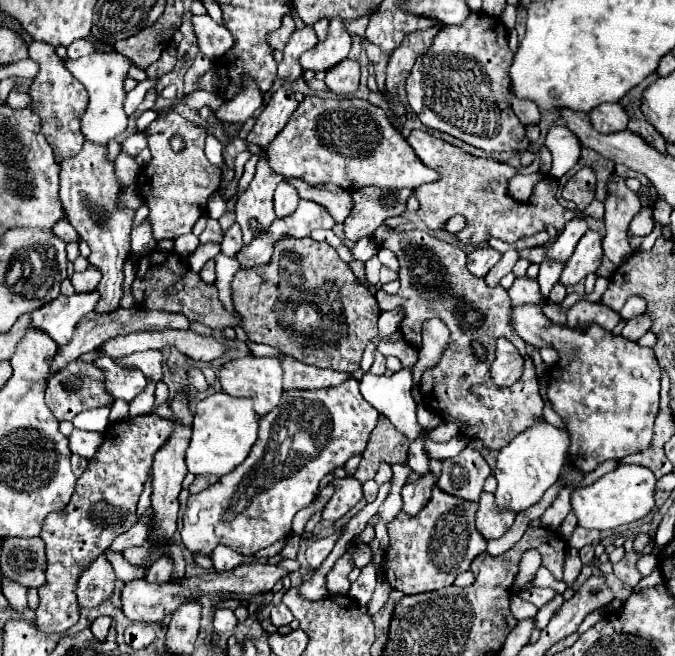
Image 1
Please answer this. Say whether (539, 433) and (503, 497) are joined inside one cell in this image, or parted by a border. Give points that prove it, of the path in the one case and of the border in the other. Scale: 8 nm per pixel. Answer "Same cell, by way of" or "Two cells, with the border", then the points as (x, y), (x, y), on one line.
Same cell, by way of (515, 465)

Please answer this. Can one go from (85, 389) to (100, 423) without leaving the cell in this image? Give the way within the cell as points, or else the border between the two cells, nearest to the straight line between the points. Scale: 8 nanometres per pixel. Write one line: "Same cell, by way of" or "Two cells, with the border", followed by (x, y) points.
Two cells, with the border (72, 421), (81, 412), (111, 406)

